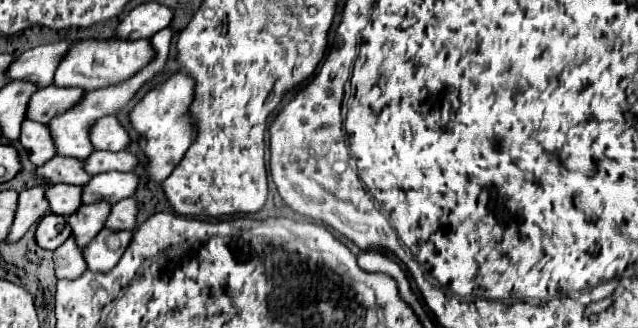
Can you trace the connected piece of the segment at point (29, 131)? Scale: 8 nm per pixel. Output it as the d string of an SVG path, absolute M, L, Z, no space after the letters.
M30 119L24 121L20 143L28 151L30 161L38 167L48 163L52 157L56 157L56 145L52 141L50 127L44 123L36 123Z

